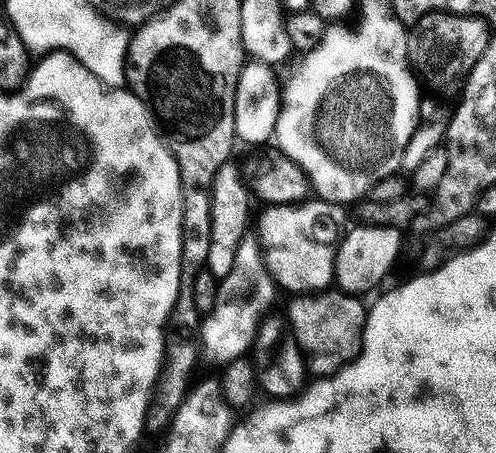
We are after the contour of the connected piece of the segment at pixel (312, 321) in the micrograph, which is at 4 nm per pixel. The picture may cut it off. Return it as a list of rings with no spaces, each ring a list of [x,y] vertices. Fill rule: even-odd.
[[[327,289],[317,293],[298,293],[290,303],[289,334],[302,351],[306,370],[311,376],[335,375],[360,353],[366,328],[367,304],[357,295]]]

